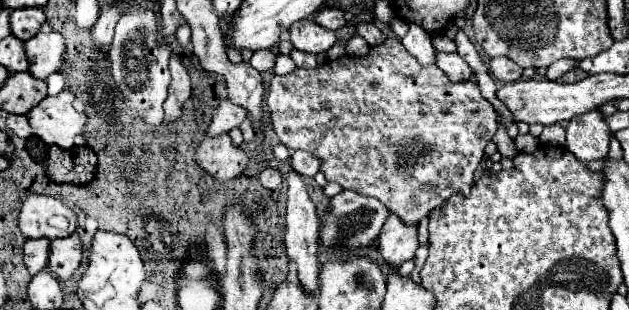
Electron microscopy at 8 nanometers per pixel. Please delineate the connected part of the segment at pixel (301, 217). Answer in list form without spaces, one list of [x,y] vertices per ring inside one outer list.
[[[289,172],[285,176],[289,184],[287,192],[287,234],[285,234],[285,246],[287,246],[287,256],[297,262],[297,276],[301,286],[305,286],[307,292],[315,294],[319,288],[319,258],[317,258],[317,238],[319,238],[319,218],[315,214],[315,204],[309,200],[305,184],[301,182],[301,176],[297,172]]]

